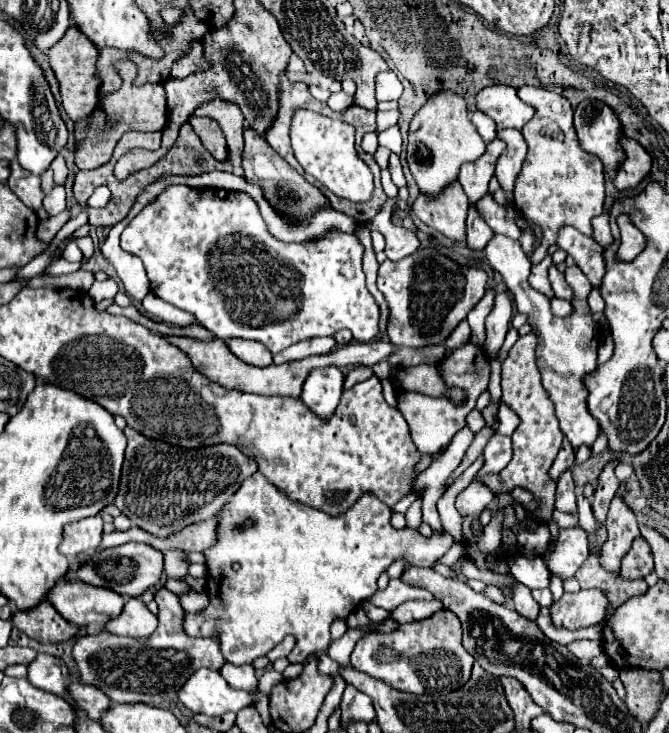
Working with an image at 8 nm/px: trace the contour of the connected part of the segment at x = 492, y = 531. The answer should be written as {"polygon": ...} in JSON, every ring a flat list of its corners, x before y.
{"polygon":[[499,510,493,515,490,523,484,528,484,534,477,543,480,550,484,550,484,552,495,552,497,550,502,538,501,530,504,514,504,510]]}

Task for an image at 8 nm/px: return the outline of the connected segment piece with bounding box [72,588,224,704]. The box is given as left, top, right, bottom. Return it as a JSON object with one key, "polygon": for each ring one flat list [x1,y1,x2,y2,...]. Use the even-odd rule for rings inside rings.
{"polygon":[[160,588,156,592,158,602,158,626,152,636,144,640,114,636,108,630,98,634,80,636,72,648,74,662,78,666,80,682,100,688,114,704,122,702,146,702,162,704,172,702,186,680,198,668,220,670,224,656,216,640,194,638,184,632,184,608,180,606,180,596]]}

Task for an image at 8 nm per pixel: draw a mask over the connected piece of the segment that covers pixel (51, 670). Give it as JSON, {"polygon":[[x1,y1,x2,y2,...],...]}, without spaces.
{"polygon":[[38,654,30,664,28,664,28,682,34,684,40,690,58,694,62,698,66,698,74,708,76,704,72,702,72,698,66,694,66,686,68,686,68,668,66,664,50,654]]}

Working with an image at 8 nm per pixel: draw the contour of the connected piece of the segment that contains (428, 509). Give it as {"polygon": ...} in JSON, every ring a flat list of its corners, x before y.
{"polygon":[[462,428,454,434,452,442,438,452,438,456,430,462,430,466,416,476,412,482,412,492,422,496,422,514,424,520,432,526,432,530,442,530,438,510,436,510,436,500,442,496,444,482,452,474,452,468,460,464,464,458,468,446,474,440,474,432,470,428]]}

